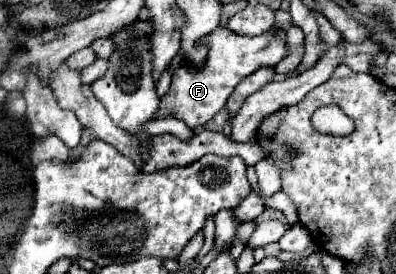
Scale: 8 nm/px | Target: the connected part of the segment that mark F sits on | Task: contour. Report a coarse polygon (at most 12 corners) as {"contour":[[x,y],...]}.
{"contour":[[218,26],[206,66],[182,62],[154,118],[204,126],[234,88],[286,54],[284,30]]}

